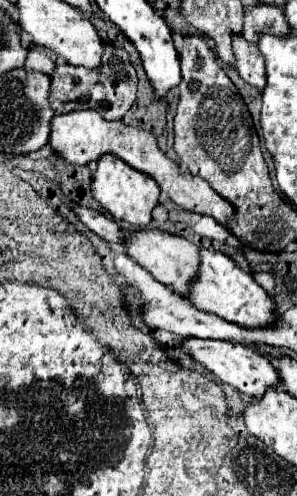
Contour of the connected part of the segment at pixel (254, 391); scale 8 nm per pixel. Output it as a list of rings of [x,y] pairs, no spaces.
[[[191,337],[191,339],[185,339],[183,343],[179,343],[179,351],[187,353],[193,363],[205,367],[215,377],[219,377],[223,383],[229,383],[235,389],[239,389],[241,393],[247,393],[251,397],[261,397],[265,393],[265,389],[275,387],[279,383],[279,375],[277,375],[275,367],[269,363],[269,359],[263,357],[261,353],[255,353],[247,345]]]

